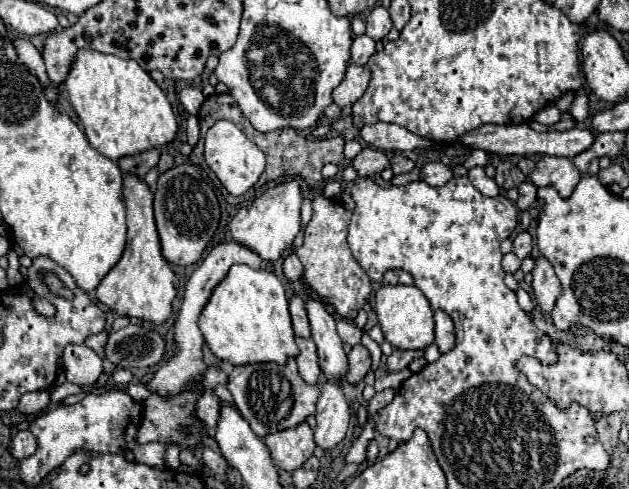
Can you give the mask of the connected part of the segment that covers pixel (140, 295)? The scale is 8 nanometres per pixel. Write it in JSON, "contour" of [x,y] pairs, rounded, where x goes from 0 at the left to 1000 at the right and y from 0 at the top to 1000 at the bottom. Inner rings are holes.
{"contour":[[[199,354],[196,407],[202,419],[202,501],[186,542],[161,571],[154,587],[154,611],[176,636],[202,644],[208,652],[262,661],[275,636],[272,620],[278,611],[285,575],[256,521],[253,481],[243,448],[243,395],[224,362]]]}

